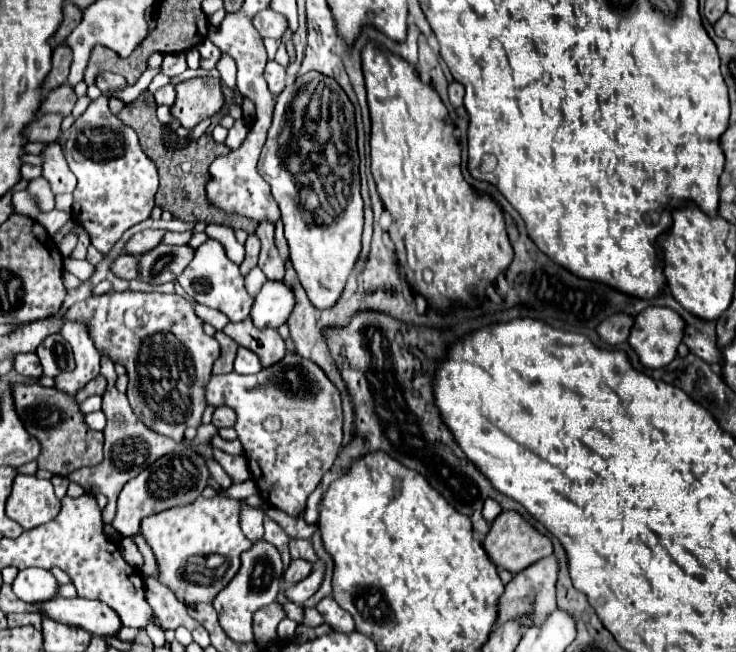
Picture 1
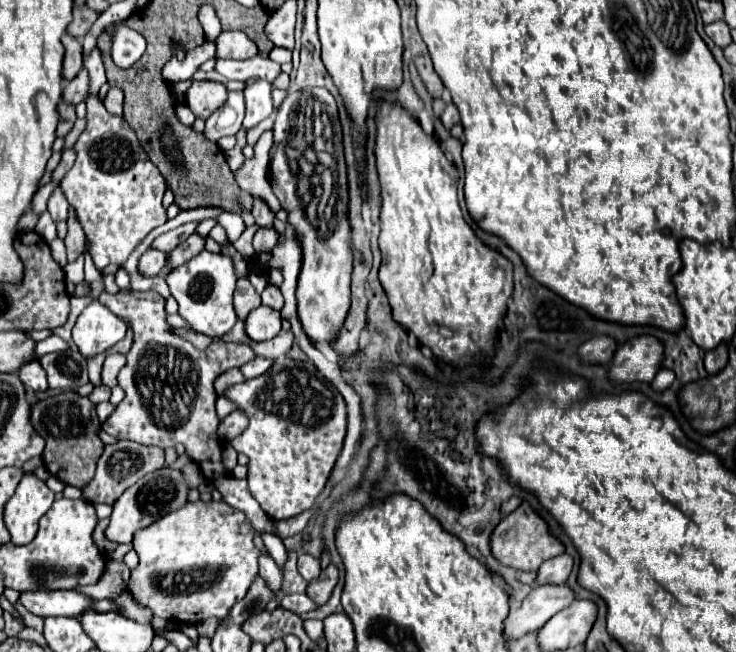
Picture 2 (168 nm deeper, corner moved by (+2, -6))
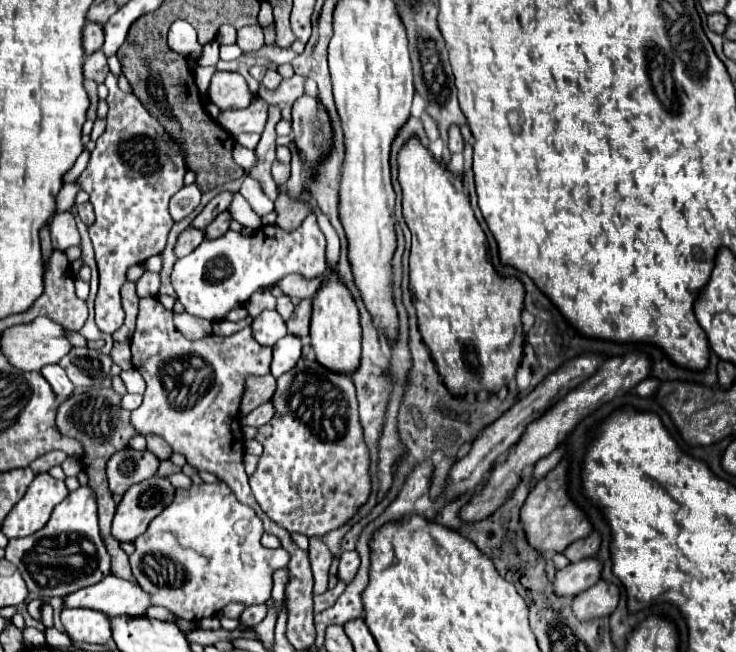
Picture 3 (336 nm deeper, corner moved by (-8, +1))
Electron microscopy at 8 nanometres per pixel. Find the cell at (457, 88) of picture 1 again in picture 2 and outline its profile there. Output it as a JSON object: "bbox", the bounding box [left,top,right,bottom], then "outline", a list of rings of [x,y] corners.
{"bbox":[442,103,458,129],"outline":[[[448,103],[444,113],[442,113],[442,123],[446,125],[446,129],[450,129],[454,123],[458,123],[458,109],[454,103]]]}

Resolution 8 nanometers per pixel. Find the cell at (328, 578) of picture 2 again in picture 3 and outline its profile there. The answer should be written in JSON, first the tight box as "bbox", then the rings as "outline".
{"bbox":[338,552,360,582],"outline":[[[342,552],[340,566],[338,566],[338,578],[344,582],[350,582],[354,574],[358,572],[358,566],[360,566],[358,552]]]}

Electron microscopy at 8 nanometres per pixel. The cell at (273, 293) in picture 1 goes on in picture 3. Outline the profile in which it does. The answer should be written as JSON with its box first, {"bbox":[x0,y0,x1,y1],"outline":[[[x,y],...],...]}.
{"bbox":[252,310,288,346],"outline":[[[268,310],[262,312],[258,318],[254,318],[252,332],[254,332],[254,338],[262,346],[274,346],[280,338],[284,338],[288,334],[286,322],[280,318],[280,314],[268,312]]]}

